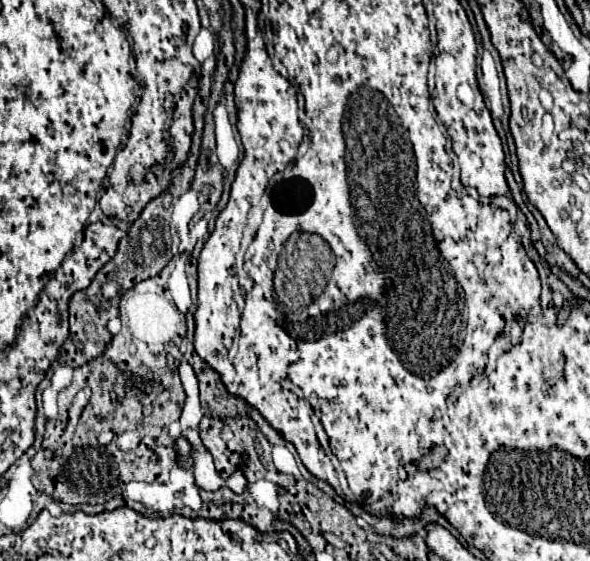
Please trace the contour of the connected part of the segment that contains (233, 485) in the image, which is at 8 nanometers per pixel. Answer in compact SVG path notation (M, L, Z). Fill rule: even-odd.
M239 469L237 473L233 473L233 475L229 477L229 489L231 489L233 493L243 493L243 491L247 489L247 481L245 481L245 477L243 477L243 469Z

